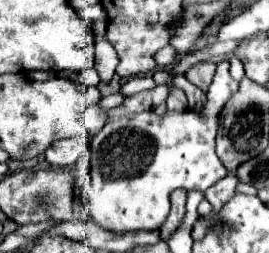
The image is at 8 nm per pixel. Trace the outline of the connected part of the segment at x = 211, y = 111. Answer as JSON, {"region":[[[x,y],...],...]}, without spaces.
{"region":[[[224,60],[218,64],[214,80],[206,92],[206,106],[202,112],[166,112],[158,116],[154,112],[140,112],[132,118],[118,118],[108,122],[90,142],[92,150],[92,168],[90,168],[90,188],[84,190],[88,214],[96,224],[106,230],[124,232],[124,230],[154,230],[160,228],[170,212],[170,192],[176,188],[198,188],[206,190],[220,178],[228,176],[228,170],[222,166],[214,152],[214,138],[218,132],[218,118],[232,94],[236,94],[238,82],[230,76],[230,64]]]}

